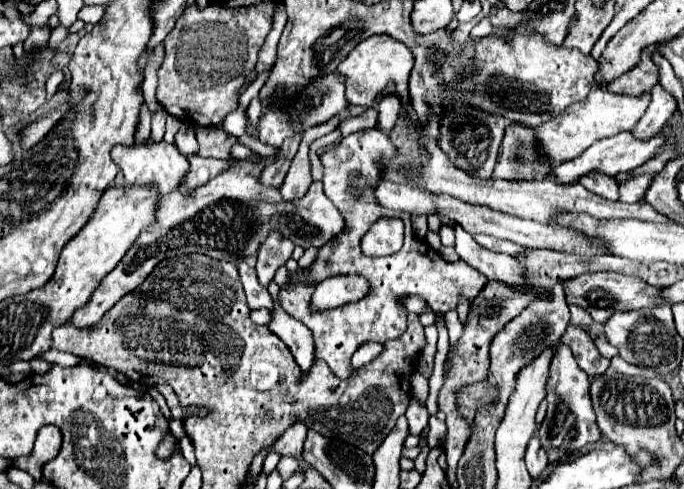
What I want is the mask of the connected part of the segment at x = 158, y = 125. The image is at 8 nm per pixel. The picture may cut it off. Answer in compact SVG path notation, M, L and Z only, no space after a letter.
M159 106L157 114L153 116L153 124L151 124L151 140L153 142L160 142L163 140L165 134L165 118L167 118L167 112Z

